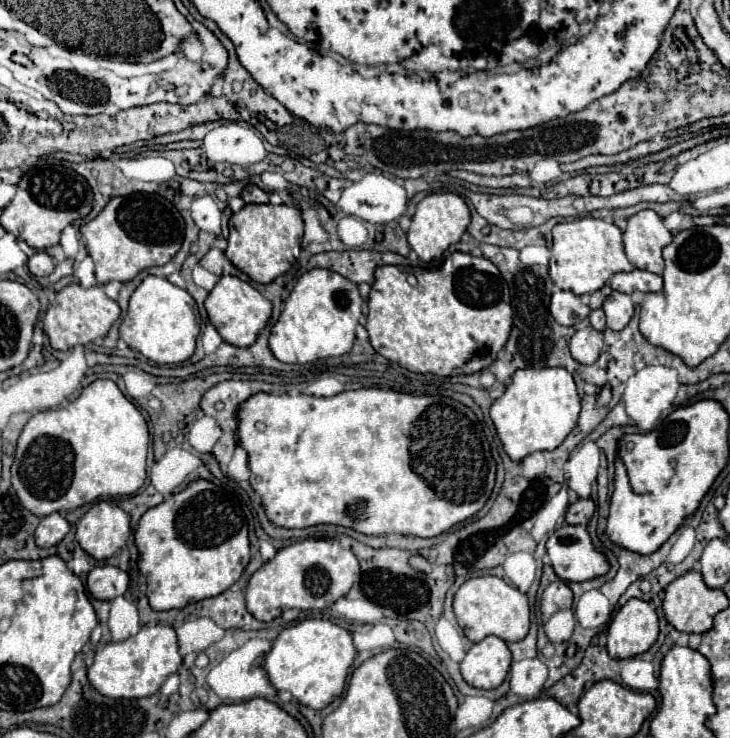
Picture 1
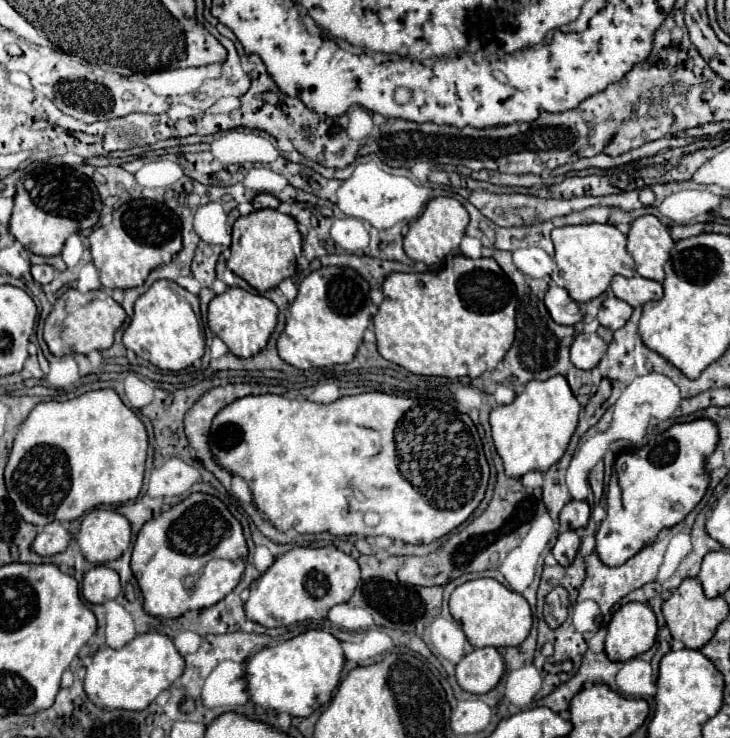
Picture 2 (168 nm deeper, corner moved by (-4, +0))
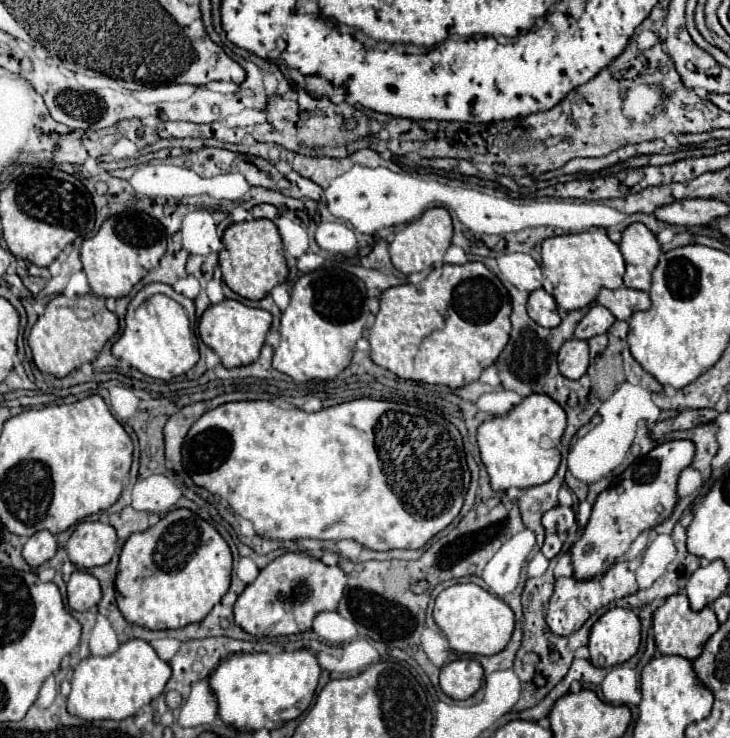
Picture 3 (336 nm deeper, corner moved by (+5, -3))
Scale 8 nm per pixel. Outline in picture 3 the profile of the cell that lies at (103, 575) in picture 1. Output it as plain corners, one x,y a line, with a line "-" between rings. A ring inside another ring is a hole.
77,570
67,582
67,604
71,610
85,612
97,606
101,600
101,586
95,576
89,572

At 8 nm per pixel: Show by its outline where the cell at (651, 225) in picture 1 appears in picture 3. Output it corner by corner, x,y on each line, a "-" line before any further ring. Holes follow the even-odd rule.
631,224
623,230
621,254
625,258
623,282
627,288
647,292
651,286
651,272
659,262
661,246
645,224

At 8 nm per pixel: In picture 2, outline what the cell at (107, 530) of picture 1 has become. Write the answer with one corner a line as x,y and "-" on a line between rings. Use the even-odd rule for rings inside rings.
92,509
82,521
76,541
90,563
114,561
130,547
130,521
114,509

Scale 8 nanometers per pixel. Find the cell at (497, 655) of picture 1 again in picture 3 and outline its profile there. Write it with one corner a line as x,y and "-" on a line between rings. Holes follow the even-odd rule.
455,660
441,668
439,686
453,700
467,700
483,682
483,668
475,660

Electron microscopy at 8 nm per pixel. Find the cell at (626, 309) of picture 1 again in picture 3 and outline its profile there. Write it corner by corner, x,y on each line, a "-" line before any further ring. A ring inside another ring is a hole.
595,304
595,306
589,308
589,312
583,316
583,320
577,324
575,338
589,340
597,334
605,334
613,322
615,322
613,314
605,306

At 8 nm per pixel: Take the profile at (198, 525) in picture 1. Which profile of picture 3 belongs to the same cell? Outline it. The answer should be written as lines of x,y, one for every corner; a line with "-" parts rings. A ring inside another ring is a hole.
177,508
161,518
155,526
145,532
133,534
119,558
119,572
115,580
117,606
127,622
143,626
147,630
167,630
167,628
183,628
187,624
203,620
207,612
223,598
231,582
231,550
227,542
219,536
219,532
191,510

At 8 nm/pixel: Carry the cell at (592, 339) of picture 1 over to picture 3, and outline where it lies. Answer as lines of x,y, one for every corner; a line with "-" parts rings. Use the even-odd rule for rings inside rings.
567,340
559,350
559,372
569,380
579,380
589,366
589,346
585,340

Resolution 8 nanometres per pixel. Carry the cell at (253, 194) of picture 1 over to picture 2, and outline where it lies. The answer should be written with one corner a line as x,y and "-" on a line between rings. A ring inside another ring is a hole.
258,193
254,199
252,199
252,205
254,205
254,209
276,209
278,205
280,205
280,201
274,197
274,195
270,195
270,193

